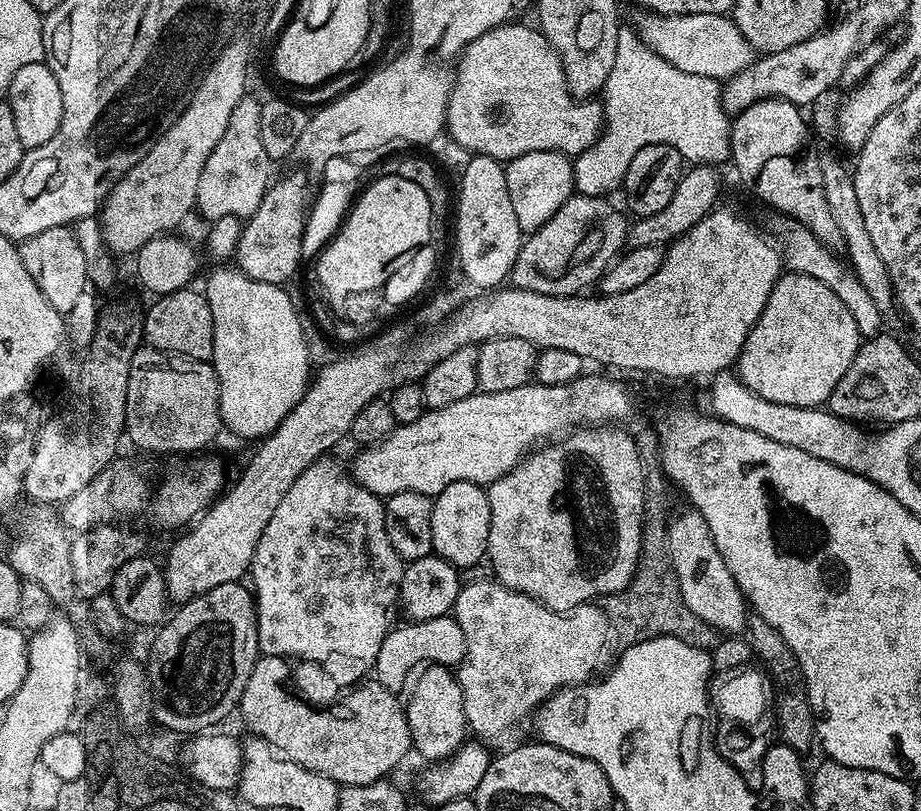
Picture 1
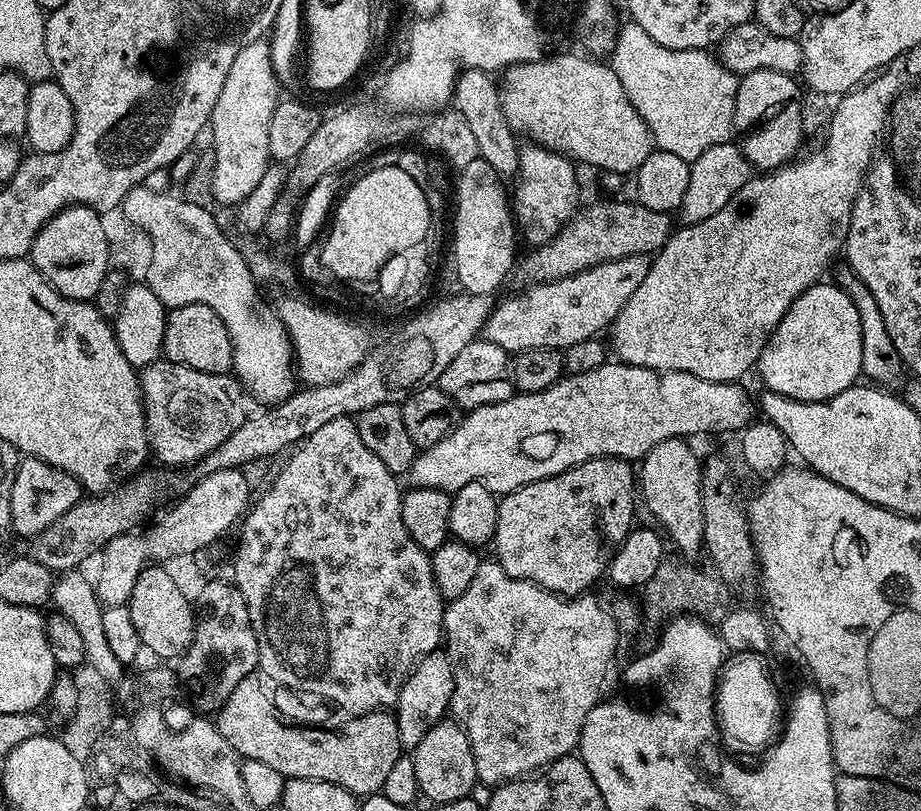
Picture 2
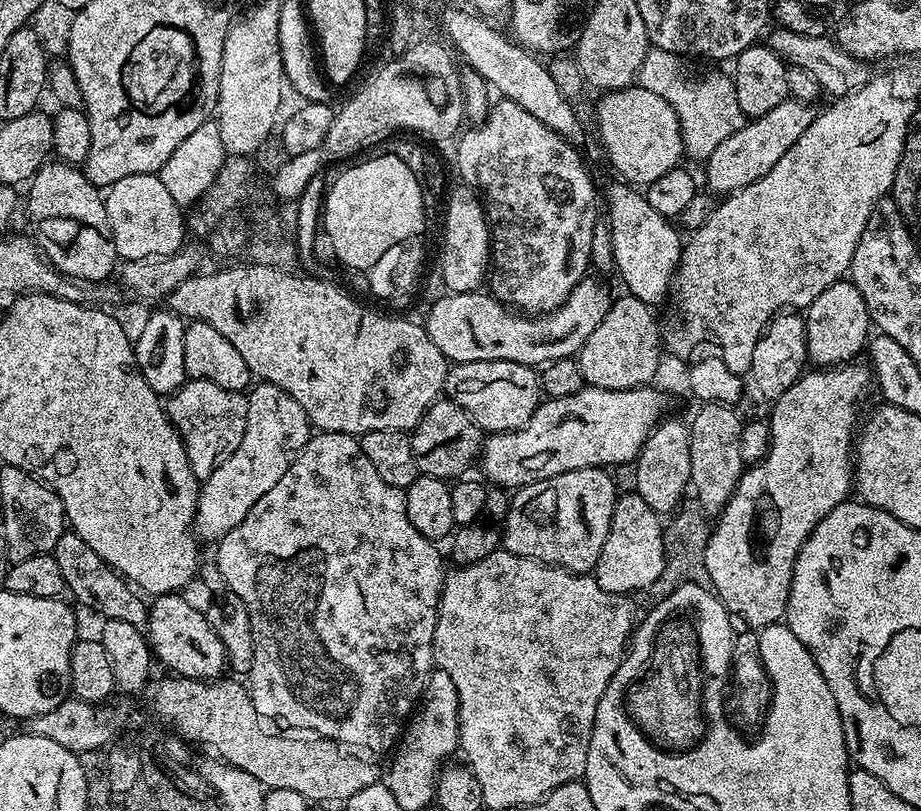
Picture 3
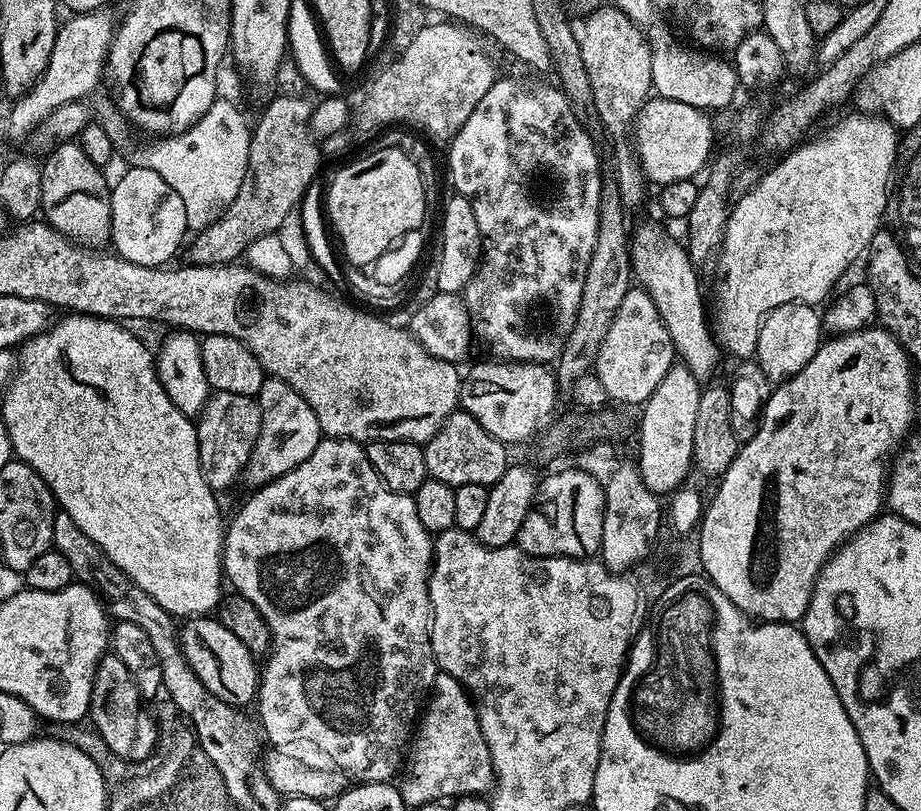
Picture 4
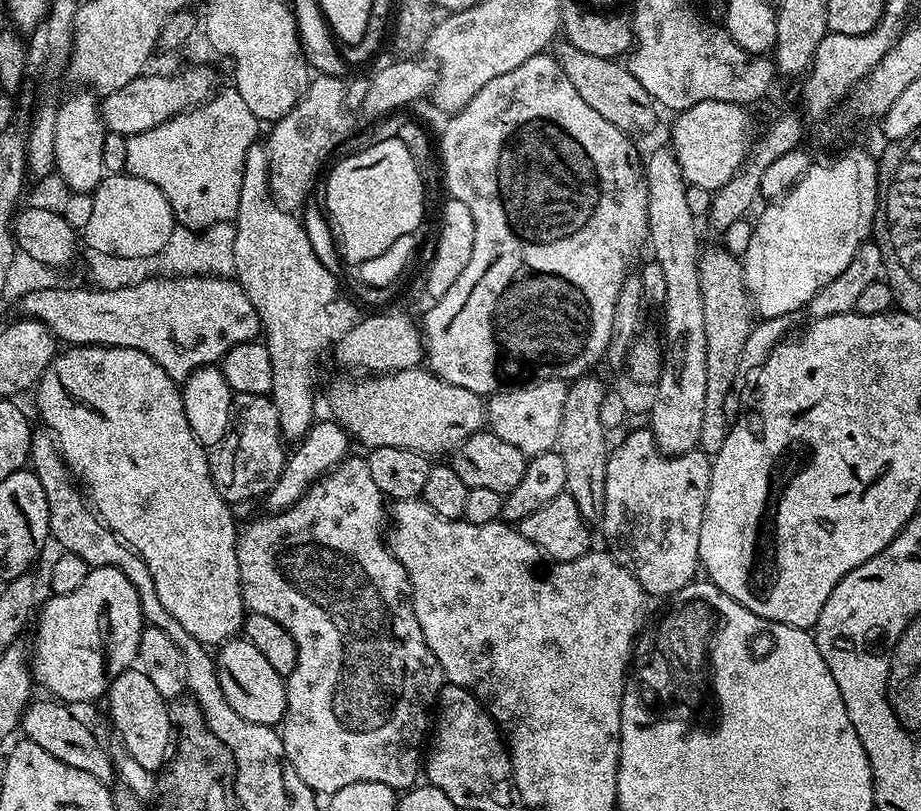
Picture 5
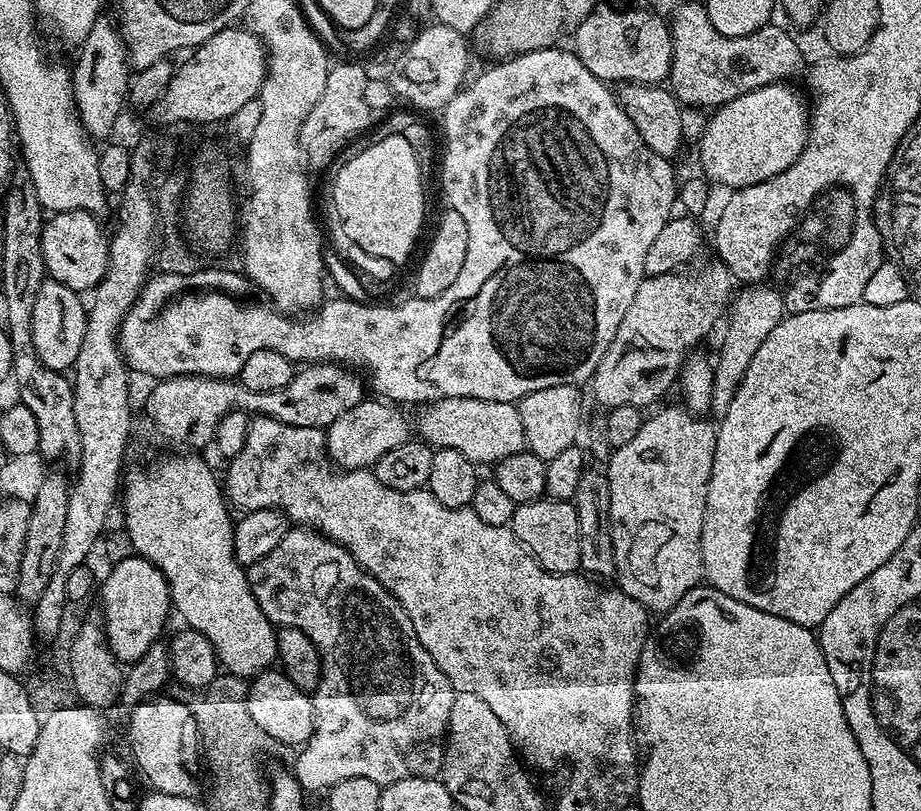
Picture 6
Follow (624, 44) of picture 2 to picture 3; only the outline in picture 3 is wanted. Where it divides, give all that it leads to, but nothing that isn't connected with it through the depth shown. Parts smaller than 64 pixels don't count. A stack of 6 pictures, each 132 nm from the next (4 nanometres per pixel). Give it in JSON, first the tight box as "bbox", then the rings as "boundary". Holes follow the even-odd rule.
{"bbox":[637,48,746,162],"boundary":[[[660,48],[649,49],[637,74],[637,81],[642,88],[666,98],[674,106],[680,122],[685,155],[704,162],[726,138],[744,125],[746,117],[738,103],[735,81],[729,75],[712,72],[690,78],[678,64],[681,64],[680,58],[672,52]]]}

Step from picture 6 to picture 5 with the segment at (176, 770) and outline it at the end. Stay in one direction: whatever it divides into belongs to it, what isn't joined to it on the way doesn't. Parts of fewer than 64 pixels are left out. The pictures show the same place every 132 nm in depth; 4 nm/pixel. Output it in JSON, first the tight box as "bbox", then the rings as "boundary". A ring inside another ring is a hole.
{"bbox":[106,667,174,774],"boundary":[[[139,667],[127,668],[122,674],[113,678],[108,685],[106,701],[108,700],[108,716],[112,719],[112,728],[117,732],[119,743],[123,744],[134,762],[146,766],[146,770],[156,774],[165,767],[174,744],[174,726],[170,722],[168,701],[146,678]]]}

